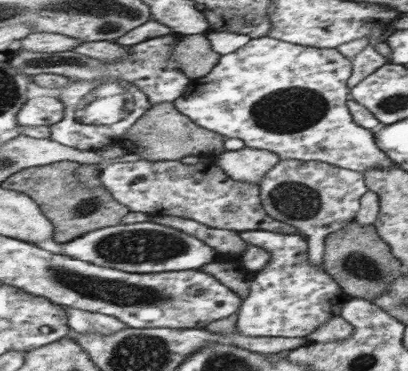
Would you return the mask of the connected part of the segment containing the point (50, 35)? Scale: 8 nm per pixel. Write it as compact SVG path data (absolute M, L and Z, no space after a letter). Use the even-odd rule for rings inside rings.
M33 32L30 36L23 38L18 45L32 50L32 52L61 53L74 51L77 46L85 41L80 38L72 38L66 34L56 32Z

